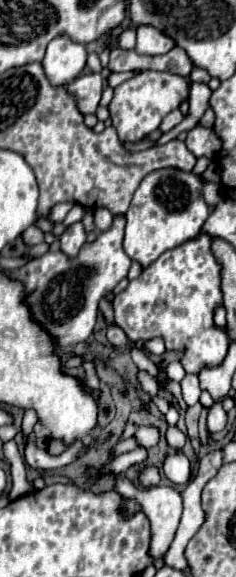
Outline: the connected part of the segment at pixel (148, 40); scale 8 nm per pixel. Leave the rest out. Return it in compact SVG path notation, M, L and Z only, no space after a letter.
M142 24L138 28L138 42L136 42L136 52L138 54L166 54L174 48L174 40L170 36L164 36L158 28L152 28L152 24Z

